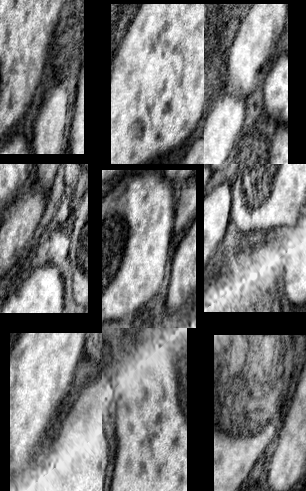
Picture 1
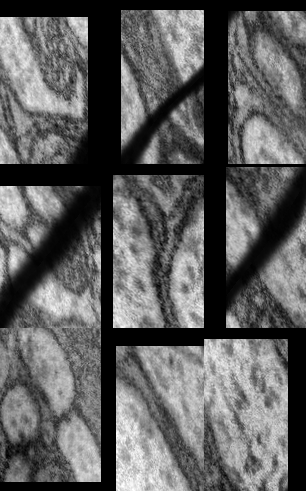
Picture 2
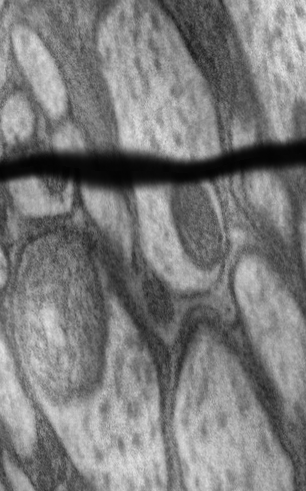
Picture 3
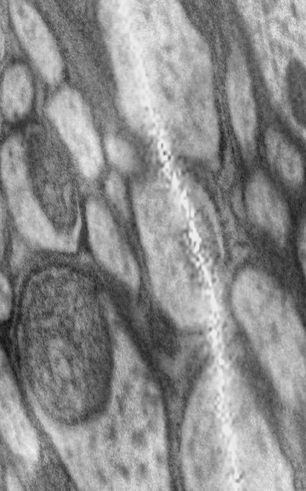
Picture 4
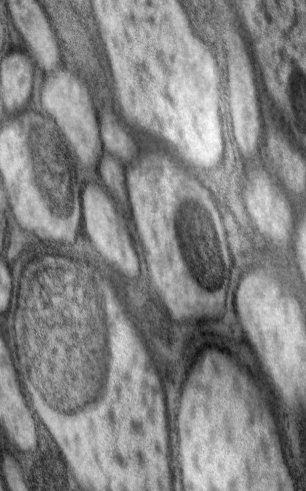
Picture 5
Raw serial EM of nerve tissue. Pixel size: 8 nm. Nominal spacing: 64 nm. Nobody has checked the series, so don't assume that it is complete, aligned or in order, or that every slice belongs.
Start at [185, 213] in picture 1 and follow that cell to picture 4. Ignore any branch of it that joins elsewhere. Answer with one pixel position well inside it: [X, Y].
[113, 185]

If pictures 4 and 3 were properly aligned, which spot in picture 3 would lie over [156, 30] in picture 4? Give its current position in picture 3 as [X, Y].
[164, 77]

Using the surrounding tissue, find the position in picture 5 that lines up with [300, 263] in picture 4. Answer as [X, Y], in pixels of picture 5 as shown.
[302, 272]

